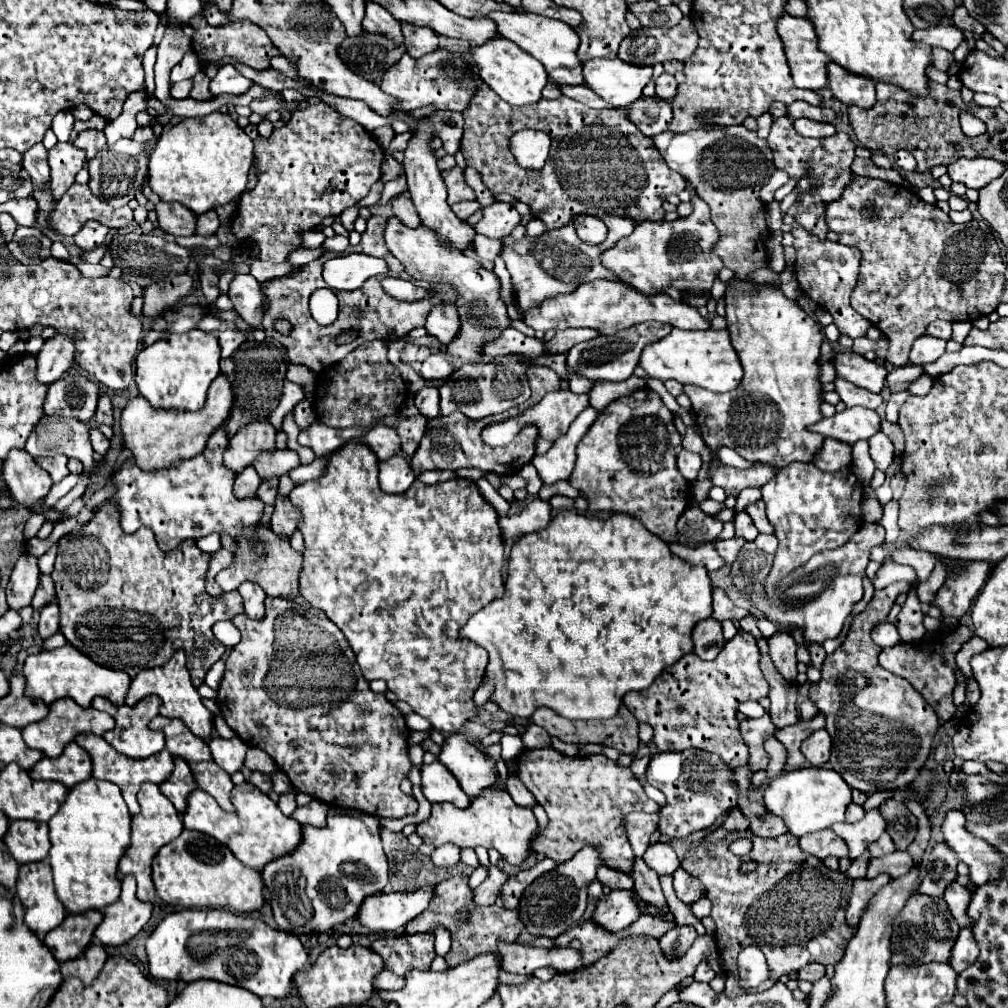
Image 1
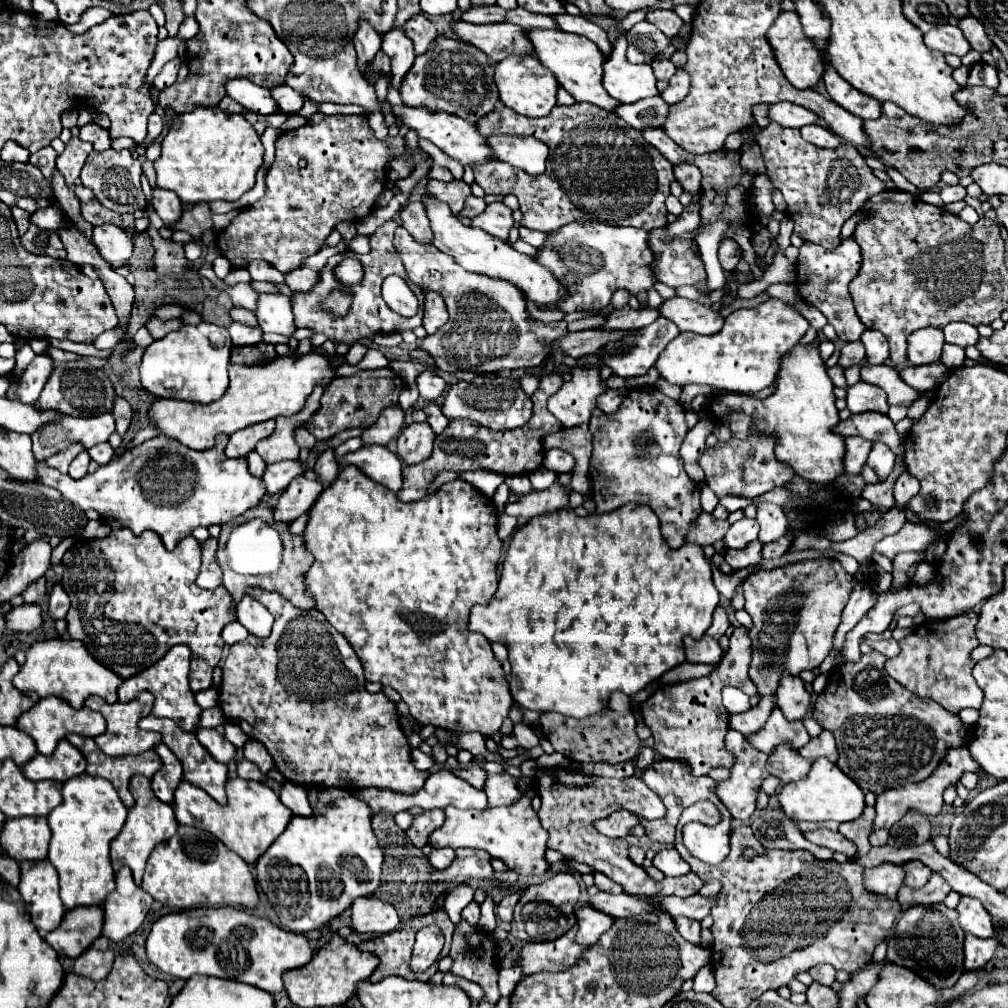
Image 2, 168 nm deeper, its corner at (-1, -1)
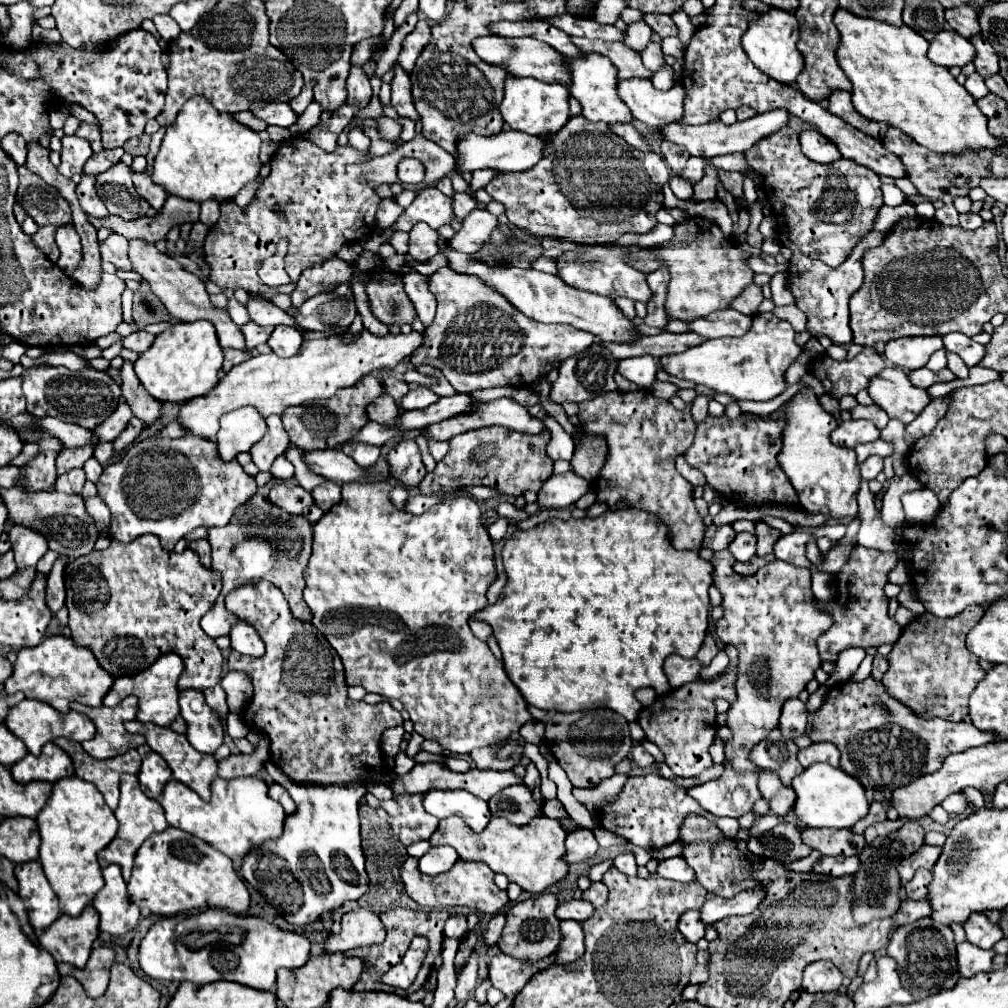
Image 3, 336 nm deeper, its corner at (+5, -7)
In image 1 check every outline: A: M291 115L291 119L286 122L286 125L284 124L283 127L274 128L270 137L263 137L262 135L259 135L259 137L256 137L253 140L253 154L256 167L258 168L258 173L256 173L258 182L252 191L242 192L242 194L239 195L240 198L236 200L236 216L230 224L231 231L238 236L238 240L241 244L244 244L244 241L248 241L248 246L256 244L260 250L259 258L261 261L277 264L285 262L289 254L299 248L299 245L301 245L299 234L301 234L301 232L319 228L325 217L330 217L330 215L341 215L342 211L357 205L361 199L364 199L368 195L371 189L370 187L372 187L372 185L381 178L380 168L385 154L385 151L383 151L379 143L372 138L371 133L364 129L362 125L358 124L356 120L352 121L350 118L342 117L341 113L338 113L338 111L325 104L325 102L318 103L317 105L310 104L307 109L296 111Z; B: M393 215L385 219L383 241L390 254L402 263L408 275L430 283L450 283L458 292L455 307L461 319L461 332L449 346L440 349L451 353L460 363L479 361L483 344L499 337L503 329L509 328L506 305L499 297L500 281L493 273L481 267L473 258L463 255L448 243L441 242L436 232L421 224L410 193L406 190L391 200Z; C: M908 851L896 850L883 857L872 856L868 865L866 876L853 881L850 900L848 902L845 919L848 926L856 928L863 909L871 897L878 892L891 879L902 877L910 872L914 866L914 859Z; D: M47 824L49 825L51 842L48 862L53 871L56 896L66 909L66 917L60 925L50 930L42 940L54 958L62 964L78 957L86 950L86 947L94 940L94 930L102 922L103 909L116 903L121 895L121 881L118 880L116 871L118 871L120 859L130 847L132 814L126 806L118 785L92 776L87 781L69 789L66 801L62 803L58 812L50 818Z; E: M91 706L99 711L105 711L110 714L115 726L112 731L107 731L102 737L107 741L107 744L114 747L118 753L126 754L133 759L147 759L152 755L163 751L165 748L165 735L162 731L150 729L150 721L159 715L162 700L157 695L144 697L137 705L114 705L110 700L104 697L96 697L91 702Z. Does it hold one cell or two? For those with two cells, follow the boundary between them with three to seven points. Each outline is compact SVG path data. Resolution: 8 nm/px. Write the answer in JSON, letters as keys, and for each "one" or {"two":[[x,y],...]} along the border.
{"A":"one","B":{"two":[[394,216],[397,216],[411,227],[421,224]]},"C":{"two":[[865,878],[873,878],[881,873],[886,873],[891,878]]},"D":{"two":[[102,912],[90,909],[79,914],[66,914]]},"E":"one"}

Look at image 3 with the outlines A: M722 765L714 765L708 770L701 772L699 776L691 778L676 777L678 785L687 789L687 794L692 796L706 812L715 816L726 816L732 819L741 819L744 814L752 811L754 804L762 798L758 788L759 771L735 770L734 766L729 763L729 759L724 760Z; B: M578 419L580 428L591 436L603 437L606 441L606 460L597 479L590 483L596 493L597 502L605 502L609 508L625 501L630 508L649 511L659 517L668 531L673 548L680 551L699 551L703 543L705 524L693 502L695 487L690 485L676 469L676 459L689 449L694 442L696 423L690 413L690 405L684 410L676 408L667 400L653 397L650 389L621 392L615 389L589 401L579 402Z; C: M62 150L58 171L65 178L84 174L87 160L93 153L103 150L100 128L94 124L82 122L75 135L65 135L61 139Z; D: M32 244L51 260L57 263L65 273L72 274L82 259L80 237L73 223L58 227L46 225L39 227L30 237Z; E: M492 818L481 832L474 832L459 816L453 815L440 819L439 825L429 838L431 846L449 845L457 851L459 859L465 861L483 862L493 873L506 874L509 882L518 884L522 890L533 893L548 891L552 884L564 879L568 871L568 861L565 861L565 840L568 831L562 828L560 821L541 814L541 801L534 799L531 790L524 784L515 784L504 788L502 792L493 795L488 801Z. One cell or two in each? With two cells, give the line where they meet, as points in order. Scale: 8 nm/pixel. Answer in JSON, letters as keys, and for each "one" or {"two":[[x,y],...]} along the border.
{"A":{"two":[[723,765],[723,770],[718,777],[691,785],[687,789]]},"B":"one","C":{"two":[[75,135],[83,137],[93,152]]},"D":{"two":[[55,227],[53,238],[59,253],[56,259],[57,262]]},"E":{"two":[[540,814],[537,814],[524,824],[513,823],[503,816],[493,816]]}}

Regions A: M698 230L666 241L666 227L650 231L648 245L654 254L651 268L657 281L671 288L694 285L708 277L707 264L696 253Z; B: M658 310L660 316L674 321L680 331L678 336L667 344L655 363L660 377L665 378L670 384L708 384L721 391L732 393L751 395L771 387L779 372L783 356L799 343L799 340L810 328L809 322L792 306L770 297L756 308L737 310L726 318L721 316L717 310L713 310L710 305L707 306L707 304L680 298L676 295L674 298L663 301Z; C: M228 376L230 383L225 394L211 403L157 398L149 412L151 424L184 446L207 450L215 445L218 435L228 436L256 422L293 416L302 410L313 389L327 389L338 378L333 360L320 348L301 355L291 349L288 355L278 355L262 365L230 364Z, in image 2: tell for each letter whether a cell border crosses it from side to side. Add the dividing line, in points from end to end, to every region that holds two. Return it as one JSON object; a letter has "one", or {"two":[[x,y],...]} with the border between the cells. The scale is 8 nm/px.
{"A":"one","B":{"two":[[726,318],[722,328],[715,333],[680,332]]},"C":"one"}

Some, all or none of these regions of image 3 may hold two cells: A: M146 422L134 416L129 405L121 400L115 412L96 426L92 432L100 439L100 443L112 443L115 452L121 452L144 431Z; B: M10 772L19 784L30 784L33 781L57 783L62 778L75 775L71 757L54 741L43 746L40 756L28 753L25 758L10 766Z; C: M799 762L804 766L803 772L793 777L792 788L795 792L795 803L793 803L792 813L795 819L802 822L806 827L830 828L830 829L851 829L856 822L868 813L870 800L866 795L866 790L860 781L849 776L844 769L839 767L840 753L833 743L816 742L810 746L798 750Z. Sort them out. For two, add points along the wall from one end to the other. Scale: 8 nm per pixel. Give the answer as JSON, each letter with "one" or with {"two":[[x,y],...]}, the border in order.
{"A":{"two":[[133,415],[123,429],[112,443]]},"B":"one","C":{"two":[[838,767],[825,762],[815,762],[804,768]]}}

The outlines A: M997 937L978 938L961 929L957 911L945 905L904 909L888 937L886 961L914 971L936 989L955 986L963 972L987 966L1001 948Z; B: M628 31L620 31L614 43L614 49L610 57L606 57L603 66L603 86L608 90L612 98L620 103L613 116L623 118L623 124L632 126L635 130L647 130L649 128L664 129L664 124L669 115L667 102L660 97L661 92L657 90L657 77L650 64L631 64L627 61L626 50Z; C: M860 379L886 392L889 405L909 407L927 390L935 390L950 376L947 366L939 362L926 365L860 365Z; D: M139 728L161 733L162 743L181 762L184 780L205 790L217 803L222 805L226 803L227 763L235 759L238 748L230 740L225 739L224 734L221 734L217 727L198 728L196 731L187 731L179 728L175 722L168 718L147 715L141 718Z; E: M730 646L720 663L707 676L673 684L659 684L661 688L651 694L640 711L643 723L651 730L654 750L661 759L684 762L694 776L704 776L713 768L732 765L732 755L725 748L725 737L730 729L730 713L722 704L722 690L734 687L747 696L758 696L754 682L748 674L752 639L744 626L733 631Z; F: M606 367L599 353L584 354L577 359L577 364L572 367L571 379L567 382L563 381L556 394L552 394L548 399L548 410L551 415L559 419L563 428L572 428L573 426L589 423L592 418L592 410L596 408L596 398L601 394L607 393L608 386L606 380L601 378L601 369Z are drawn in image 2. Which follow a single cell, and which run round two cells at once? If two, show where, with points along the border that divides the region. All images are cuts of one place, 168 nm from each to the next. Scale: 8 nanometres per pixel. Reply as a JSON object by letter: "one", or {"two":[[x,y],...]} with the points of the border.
{"A":{"two":[[966,933],[963,938],[963,967],[966,970]]},"B":{"two":[[659,97],[648,96],[632,103],[620,103]]},"C":{"two":[[900,368],[900,377],[921,393]]},"D":{"two":[[194,731],[194,736],[198,742],[218,761],[226,765]]},"E":"one","F":"one"}

